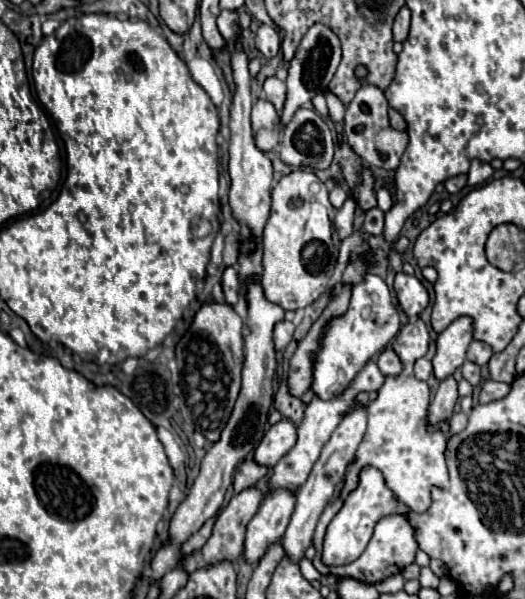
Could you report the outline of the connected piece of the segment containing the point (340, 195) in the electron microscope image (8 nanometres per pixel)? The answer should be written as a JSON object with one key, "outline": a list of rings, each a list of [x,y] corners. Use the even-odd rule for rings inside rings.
{"outline":[[[335,181],[335,189],[329,193],[329,199],[331,199],[331,205],[333,205],[335,209],[341,209],[343,203],[345,203],[345,199],[347,199],[347,189],[341,187],[341,185]]]}

